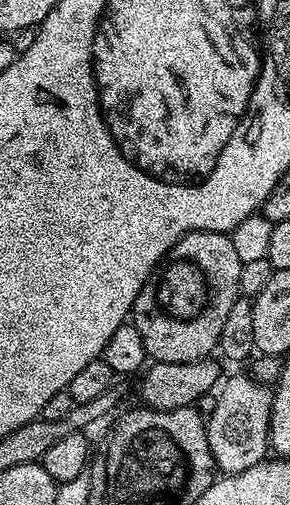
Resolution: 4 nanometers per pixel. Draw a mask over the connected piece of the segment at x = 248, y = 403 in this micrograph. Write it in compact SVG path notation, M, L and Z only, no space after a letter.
M250 374L230 376L221 381L215 400L216 408L210 416L205 417L208 446L212 450L215 469L219 473L235 476L267 459L273 391L254 380Z

